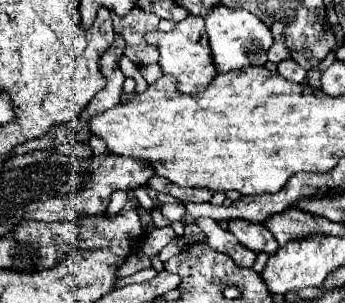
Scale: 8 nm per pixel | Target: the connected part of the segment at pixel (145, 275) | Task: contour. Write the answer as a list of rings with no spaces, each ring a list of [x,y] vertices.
[[[151,267],[151,268],[142,270],[142,271],[139,271],[139,272],[135,273],[134,275],[118,279],[116,281],[115,286],[123,287],[125,285],[129,285],[129,284],[133,284],[133,283],[147,282],[147,281],[150,281],[151,279],[153,279],[153,277],[155,277],[157,275],[157,273],[158,272]]]

